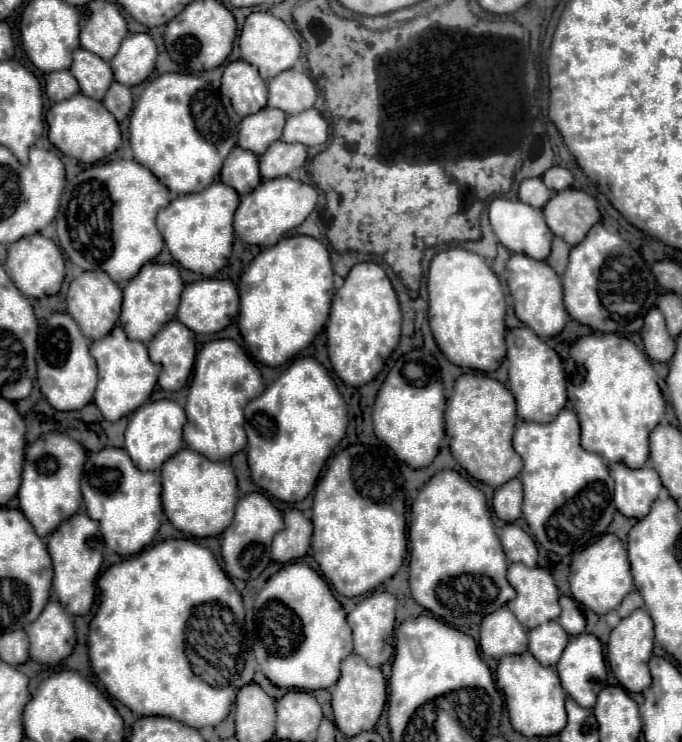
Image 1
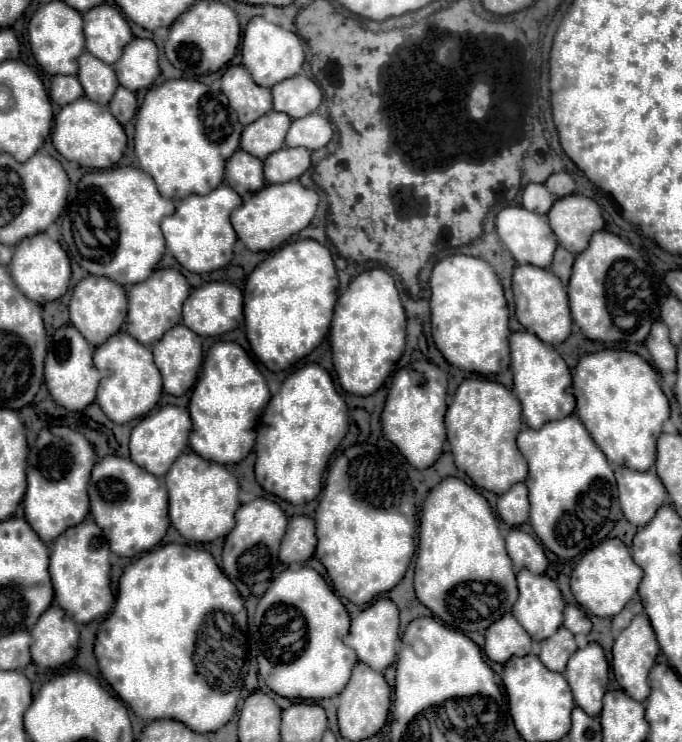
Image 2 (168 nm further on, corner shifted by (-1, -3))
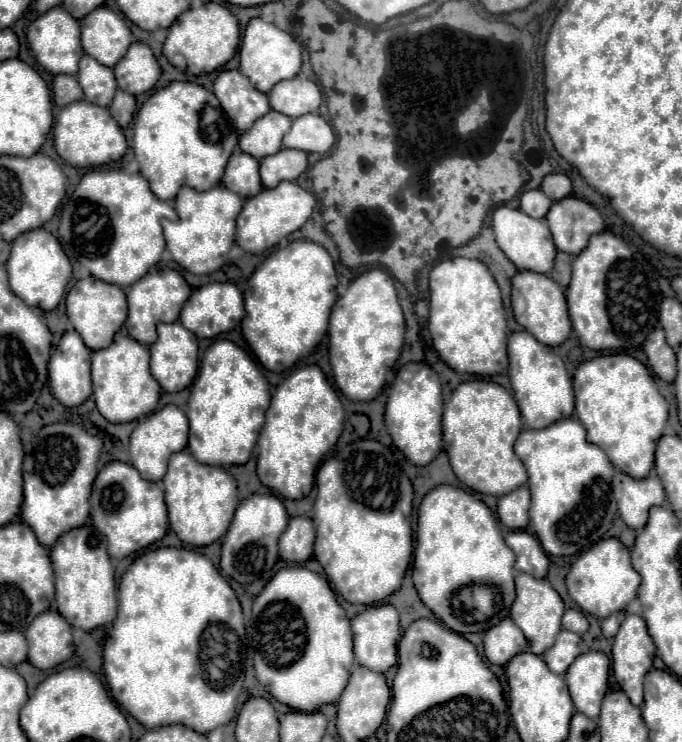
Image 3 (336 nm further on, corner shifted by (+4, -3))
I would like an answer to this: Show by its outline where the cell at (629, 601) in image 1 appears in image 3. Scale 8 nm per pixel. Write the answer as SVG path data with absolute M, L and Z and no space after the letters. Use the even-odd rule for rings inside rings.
M618 611L618 613L612 613L608 619L602 621L602 633L606 639L612 639L616 635L616 631L620 629L620 623L624 621L626 617L626 611Z

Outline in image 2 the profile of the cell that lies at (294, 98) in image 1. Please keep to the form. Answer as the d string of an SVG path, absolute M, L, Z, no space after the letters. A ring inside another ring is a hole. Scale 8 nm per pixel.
M289 77L277 83L273 89L273 109L287 113L291 119L313 113L321 103L321 91L309 77Z

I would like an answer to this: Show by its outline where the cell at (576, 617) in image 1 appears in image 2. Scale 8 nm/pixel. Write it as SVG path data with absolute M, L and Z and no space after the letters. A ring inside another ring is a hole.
M567 605L565 607L565 619L563 619L563 625L571 631L571 633L589 633L591 631L591 621L589 617L585 615L585 611L581 611L579 607L575 605Z

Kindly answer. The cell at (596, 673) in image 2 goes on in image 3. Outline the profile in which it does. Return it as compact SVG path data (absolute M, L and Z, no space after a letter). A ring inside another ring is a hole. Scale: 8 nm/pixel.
M588 651L576 657L576 663L566 671L566 683L576 711L598 719L600 705L608 687L610 659L600 651Z

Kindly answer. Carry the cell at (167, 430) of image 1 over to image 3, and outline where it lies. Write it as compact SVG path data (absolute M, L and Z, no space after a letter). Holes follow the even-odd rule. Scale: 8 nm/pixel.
M166 405L138 421L130 435L130 463L148 481L160 481L168 469L170 455L184 451L188 443L188 419L176 405Z

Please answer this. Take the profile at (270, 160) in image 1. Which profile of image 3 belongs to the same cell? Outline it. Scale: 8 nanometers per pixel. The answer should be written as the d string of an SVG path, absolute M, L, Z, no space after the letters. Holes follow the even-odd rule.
M280 149L280 153L270 155L260 161L260 177L264 187L278 187L280 181L298 179L308 167L308 155L304 151Z

